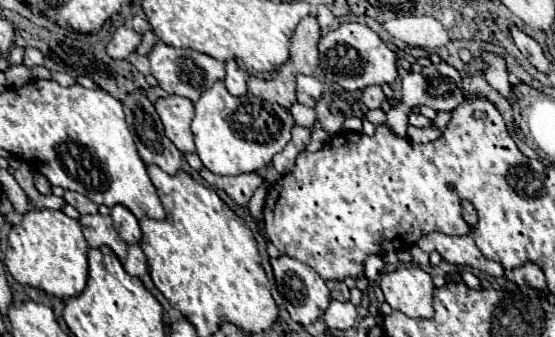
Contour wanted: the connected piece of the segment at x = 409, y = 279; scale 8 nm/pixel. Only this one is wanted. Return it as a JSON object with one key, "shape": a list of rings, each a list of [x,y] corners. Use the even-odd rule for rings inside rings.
{"shape":[[[418,265],[384,273],[380,277],[380,289],[392,309],[412,319],[430,319],[434,315],[432,293],[436,287],[432,277]]]}

